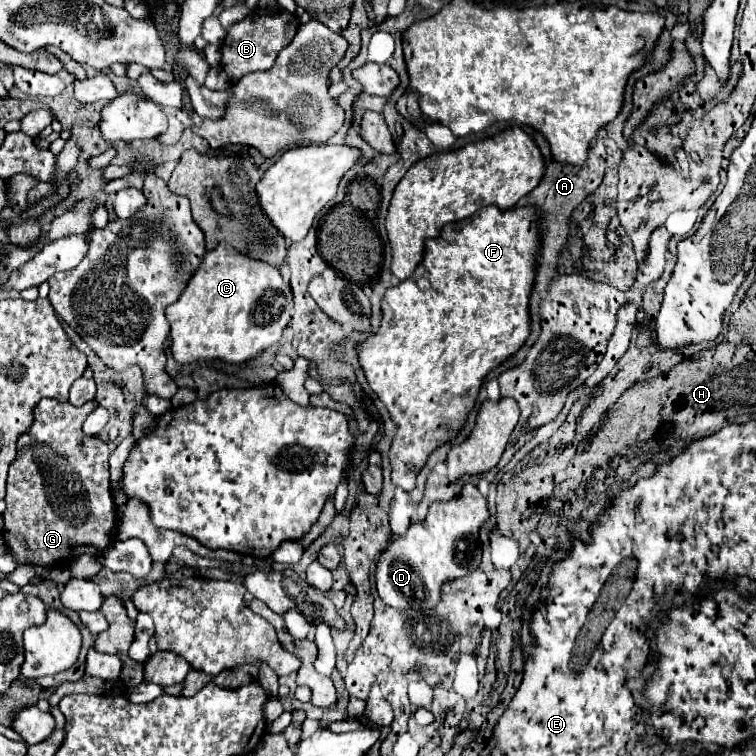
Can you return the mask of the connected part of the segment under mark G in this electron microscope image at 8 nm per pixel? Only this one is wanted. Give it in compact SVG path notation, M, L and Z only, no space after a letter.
M42 399L30 431L18 439L18 459L8 471L2 533L14 563L60 567L82 553L98 557L112 543L116 505L110 493L110 451L98 437L82 433L82 423L94 409L96 401L74 407Z

